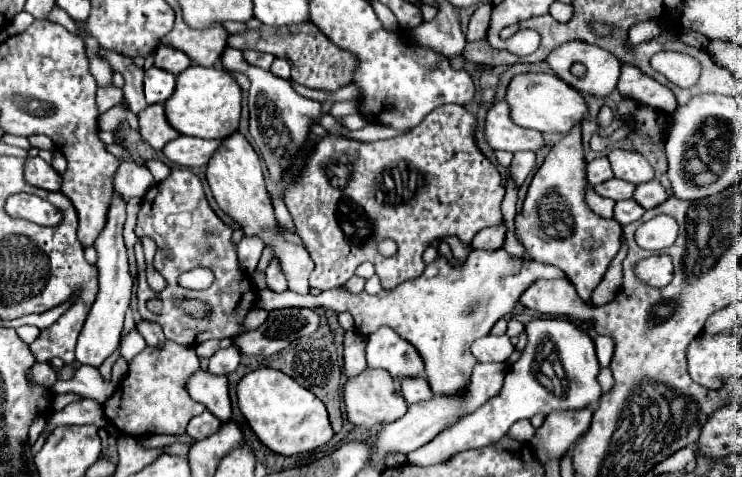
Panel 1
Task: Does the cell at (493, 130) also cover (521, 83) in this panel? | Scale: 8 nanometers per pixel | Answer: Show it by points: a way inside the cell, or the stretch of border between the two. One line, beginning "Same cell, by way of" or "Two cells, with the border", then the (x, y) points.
Two cells, with the border (505, 101), (506, 104), (508, 104), (509, 115), (514, 124), (517, 124), (518, 126), (524, 128), (538, 130), (538, 132), (542, 133)

